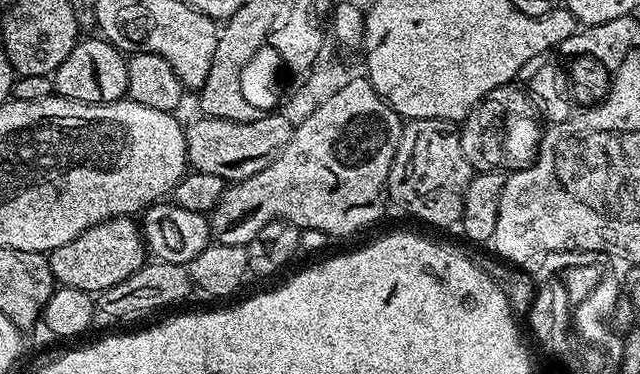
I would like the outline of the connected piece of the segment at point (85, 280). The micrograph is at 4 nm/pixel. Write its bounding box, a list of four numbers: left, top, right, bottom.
[47,217,145,296]

